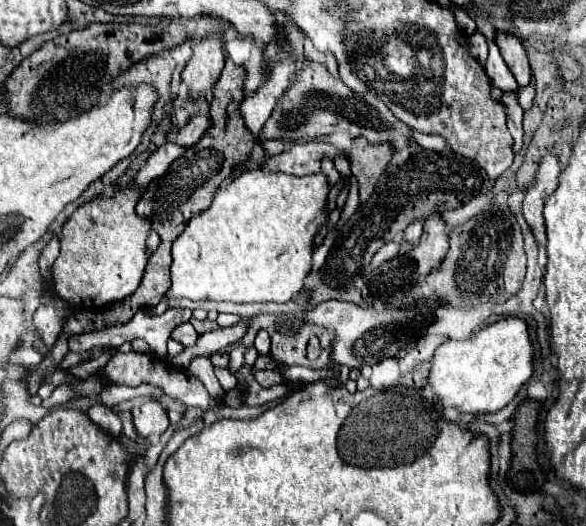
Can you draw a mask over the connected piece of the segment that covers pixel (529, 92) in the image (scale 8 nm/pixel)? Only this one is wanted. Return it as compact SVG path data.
M532 76L531 83L529 83L527 87L520 89L518 101L524 112L526 112L533 104L535 97L535 84L535 78Z

